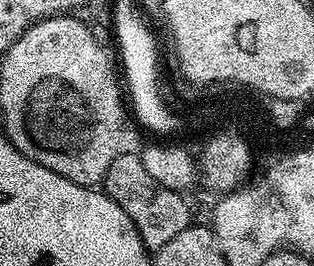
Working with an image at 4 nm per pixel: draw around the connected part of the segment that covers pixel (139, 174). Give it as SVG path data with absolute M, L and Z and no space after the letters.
M124 150L119 153L117 158L113 158L113 166L109 166L102 187L107 196L113 198L113 202L117 202L117 206L121 206L121 210L125 210L125 214L129 214L129 218L133 218L143 239L143 245L148 250L161 248L193 224L191 208L183 201L184 197L157 182L145 170L141 156L135 152L133 154L130 150Z

